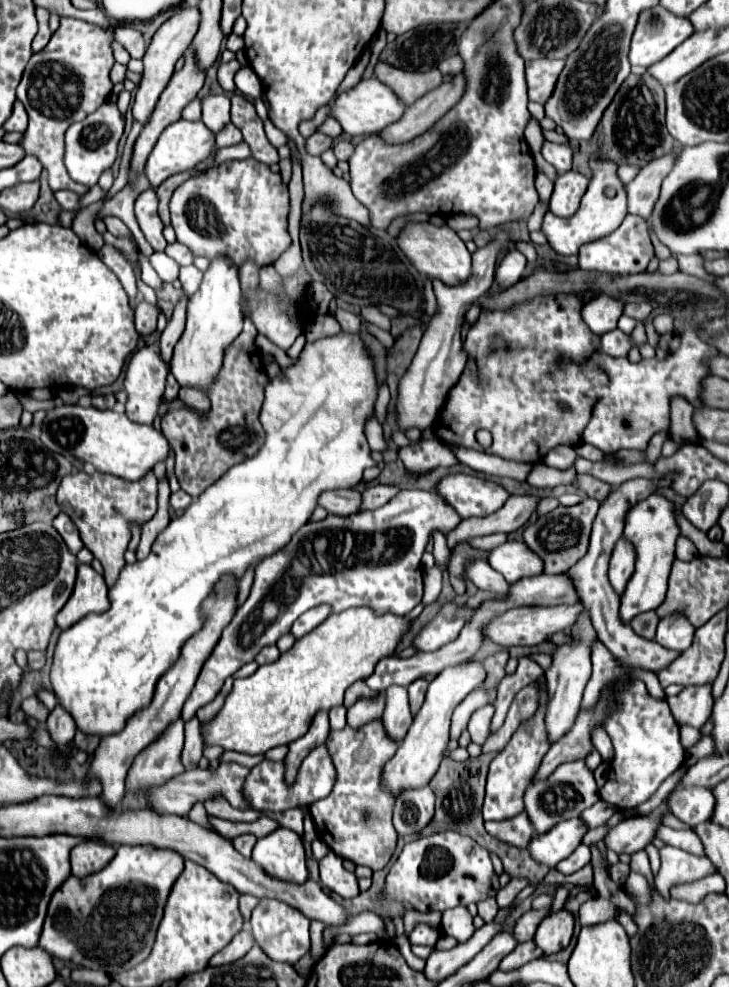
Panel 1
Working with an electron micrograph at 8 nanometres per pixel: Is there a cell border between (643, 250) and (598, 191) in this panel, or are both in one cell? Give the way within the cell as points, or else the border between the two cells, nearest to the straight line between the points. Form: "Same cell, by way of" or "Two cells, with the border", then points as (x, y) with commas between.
Two cells, with the border (579, 256), (582, 246), (613, 233), (628, 214)

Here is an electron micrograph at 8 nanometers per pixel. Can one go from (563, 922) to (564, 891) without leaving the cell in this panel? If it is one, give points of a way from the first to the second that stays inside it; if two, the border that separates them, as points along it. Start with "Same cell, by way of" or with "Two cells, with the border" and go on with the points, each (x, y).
Two cells, with the border (548, 915), (551, 915), (551, 913), (557, 913), (557, 911), (560, 911), (564, 908)

